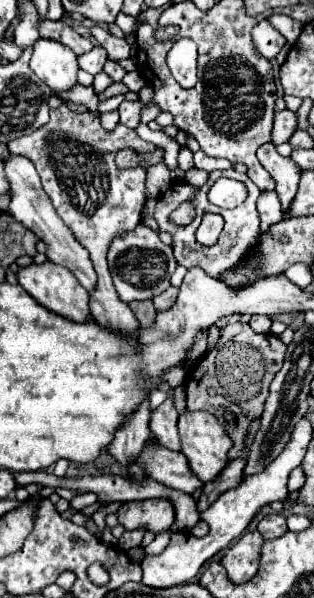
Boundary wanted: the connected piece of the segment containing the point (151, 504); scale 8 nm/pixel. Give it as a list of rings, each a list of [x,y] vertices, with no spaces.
[[[147,498],[147,500],[125,502],[117,514],[119,514],[119,524],[125,530],[145,528],[153,534],[171,530],[171,524],[175,522],[173,504],[167,498]]]

